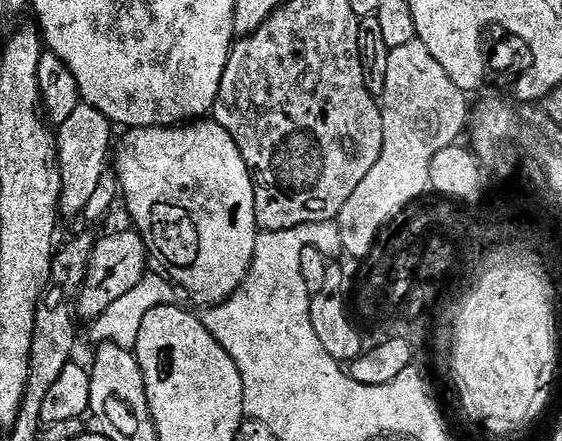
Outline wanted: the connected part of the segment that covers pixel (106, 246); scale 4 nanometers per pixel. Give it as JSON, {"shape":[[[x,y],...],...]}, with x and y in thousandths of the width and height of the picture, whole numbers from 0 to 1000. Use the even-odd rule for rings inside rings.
{"shape":[[[238,519],[212,522],[206,531],[178,537],[169,553],[148,660],[141,667],[139,719],[167,726],[180,717],[180,707],[187,707],[187,698],[194,698],[194,689],[203,689],[214,671],[222,671],[222,662],[244,653],[254,624],[263,619],[262,585],[265,587],[265,569],[260,546]]]}

